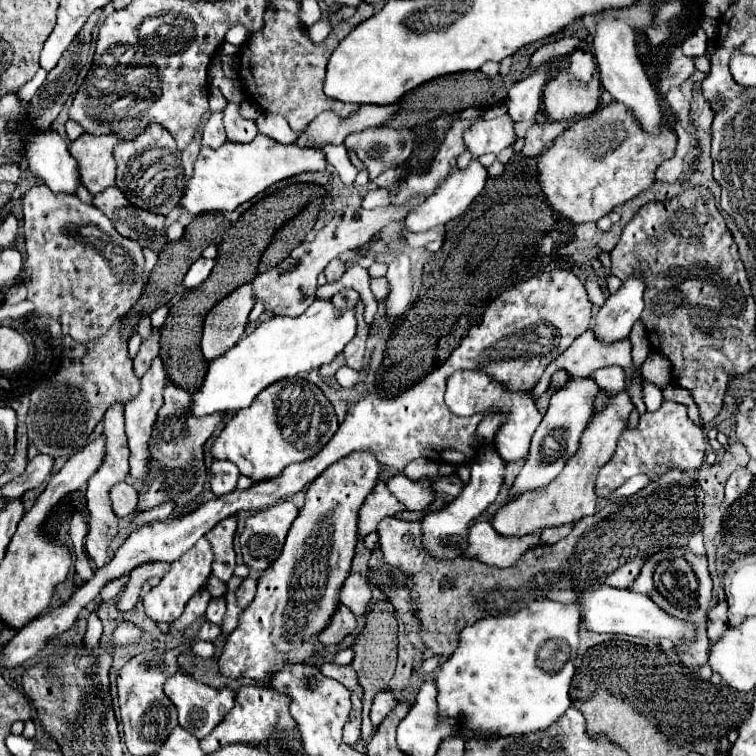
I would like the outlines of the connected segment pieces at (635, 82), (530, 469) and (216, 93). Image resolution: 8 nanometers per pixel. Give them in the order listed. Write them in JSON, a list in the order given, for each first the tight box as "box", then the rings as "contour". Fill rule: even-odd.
[{"box":[593,11,663,131],"contour":[[[605,11],[599,17],[597,31],[593,37],[593,53],[595,53],[597,67],[599,67],[603,89],[607,89],[615,101],[629,107],[635,113],[635,117],[641,121],[645,131],[657,131],[659,125],[663,123],[663,113],[661,113],[661,107],[657,101],[657,91],[653,89],[651,81],[647,79],[643,65],[637,57],[633,29],[625,21],[617,19],[613,13]]]},{"box":[511,377,601,497],"contour":[[[569,377],[569,381],[557,389],[551,395],[549,409],[537,427],[533,441],[531,441],[531,451],[525,461],[525,467],[515,479],[515,485],[511,489],[511,497],[527,491],[527,489],[539,489],[543,485],[549,485],[563,469],[563,465],[569,461],[569,457],[577,451],[579,447],[579,437],[585,431],[589,419],[591,419],[591,409],[593,409],[593,399],[601,387],[591,379],[591,377]]]},{"box":[209,87,227,111],"contour":[[[211,87],[211,91],[209,91],[209,105],[213,111],[223,111],[223,107],[227,105],[223,93],[217,87]]]}]

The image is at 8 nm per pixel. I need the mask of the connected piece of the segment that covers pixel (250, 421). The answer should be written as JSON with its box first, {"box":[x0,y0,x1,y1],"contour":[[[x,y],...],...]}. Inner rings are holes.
{"box":[211,377,339,481],"contour":[[[301,377],[281,379],[265,387],[255,397],[255,403],[251,403],[251,407],[233,413],[233,417],[223,427],[221,435],[215,439],[211,447],[211,455],[215,459],[233,461],[243,475],[253,477],[255,481],[273,479],[287,465],[317,455],[335,435],[337,427],[339,423],[333,405],[329,403],[329,399],[323,395],[319,387],[315,387],[313,383]],[[261,441],[263,441],[263,449],[261,449]],[[251,457],[255,465],[251,465]]]}

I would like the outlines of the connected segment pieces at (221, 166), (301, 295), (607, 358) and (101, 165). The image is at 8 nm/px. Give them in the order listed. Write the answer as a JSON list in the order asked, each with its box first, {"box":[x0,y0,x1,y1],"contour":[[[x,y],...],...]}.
[{"box":[181,135,325,215],"contour":[[[257,135],[251,143],[223,143],[219,149],[203,147],[195,159],[193,175],[187,181],[181,211],[199,215],[205,211],[233,211],[273,183],[293,177],[303,171],[323,171],[325,155],[319,149],[301,149],[297,145],[283,145],[267,135]]]},{"box":[253,201,417,317],"contour":[[[417,201],[409,203],[407,207],[389,205],[389,207],[375,207],[371,211],[361,209],[361,207],[359,209],[357,207],[341,207],[337,211],[337,215],[317,233],[315,241],[301,243],[275,269],[271,269],[267,273],[259,273],[253,279],[255,299],[263,299],[265,309],[275,315],[291,315],[291,317],[301,315],[313,303],[315,289],[317,289],[317,277],[319,277],[319,273],[323,273],[323,269],[329,265],[331,259],[339,257],[343,251],[349,251],[349,249],[363,249],[385,225],[403,219],[409,213],[409,209],[413,209],[415,205],[417,205]]]},{"box":[533,329,633,401],"contour":[[[587,329],[559,359],[555,359],[553,365],[547,367],[547,373],[543,373],[543,379],[533,387],[533,399],[537,401],[549,387],[549,379],[557,369],[567,369],[569,375],[591,375],[597,369],[609,367],[609,365],[621,365],[627,375],[631,375],[633,363],[631,363],[631,341],[619,339],[613,343],[601,341],[593,329]]]},{"box":[71,133,117,195],"contour":[[[83,133],[71,143],[71,155],[75,155],[83,185],[91,191],[91,195],[97,195],[115,185],[113,147],[117,141],[117,135]]]}]

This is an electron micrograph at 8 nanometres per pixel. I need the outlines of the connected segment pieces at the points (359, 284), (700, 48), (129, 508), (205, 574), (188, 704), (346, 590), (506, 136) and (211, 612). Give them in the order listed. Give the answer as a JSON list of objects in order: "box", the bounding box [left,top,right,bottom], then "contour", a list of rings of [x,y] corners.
[{"box":[341,263,377,303],"contour":[[[357,263],[351,265],[351,267],[345,271],[341,283],[343,283],[343,287],[355,289],[355,291],[361,295],[363,303],[377,303],[377,299],[373,297],[371,289],[369,289],[369,273],[367,273],[367,269],[363,269],[361,265],[357,265]]]},{"box":[681,29,707,57],"contour":[[[699,29],[699,31],[693,33],[691,37],[687,37],[681,47],[683,47],[683,53],[689,55],[689,57],[705,55],[705,49],[707,49],[707,35],[705,35],[705,31]]]},{"box":[109,483,137,517],"contour":[[[117,483],[115,487],[111,487],[109,497],[117,517],[127,517],[137,507],[137,489],[131,487],[129,483]]]},{"box":[143,537,213,623],"contour":[[[203,537],[203,539],[199,539],[199,543],[195,543],[195,547],[191,547],[191,551],[187,551],[177,561],[173,561],[169,573],[159,581],[157,587],[153,587],[143,597],[143,605],[145,605],[147,617],[151,617],[157,623],[171,623],[173,619],[177,619],[183,613],[187,601],[195,593],[203,591],[203,587],[205,587],[205,583],[207,583],[207,579],[211,575],[211,563],[213,563],[213,547]]]},{"box":[165,667,235,739],"contour":[[[181,667],[177,669],[177,673],[171,679],[167,679],[165,695],[177,707],[179,725],[199,739],[209,735],[213,731],[213,727],[221,723],[221,719],[231,711],[233,699],[235,699],[235,693],[231,689],[213,689],[213,687],[197,681],[191,673],[185,673]]]},{"box":[341,575,373,615],"contour":[[[349,575],[341,587],[341,603],[347,605],[355,615],[365,613],[373,601],[371,587],[363,575]]]},{"box":[463,115,517,157],"contour":[[[503,115],[489,121],[477,119],[463,131],[463,141],[473,157],[481,157],[485,153],[501,153],[507,145],[517,141],[517,135],[511,117]]]},{"box":[205,597,227,625],"contour":[[[217,597],[217,599],[211,599],[209,601],[209,607],[205,611],[205,617],[207,617],[207,621],[213,621],[213,623],[221,625],[223,623],[223,617],[225,617],[225,611],[227,611],[225,597]]]}]

